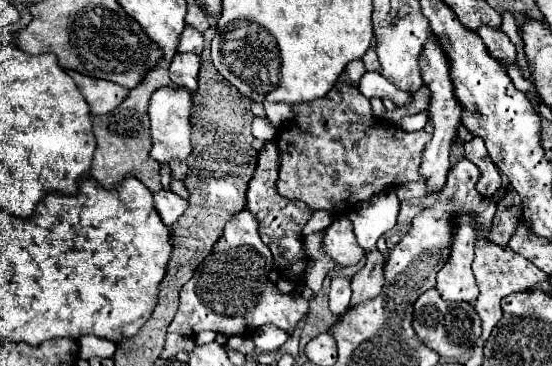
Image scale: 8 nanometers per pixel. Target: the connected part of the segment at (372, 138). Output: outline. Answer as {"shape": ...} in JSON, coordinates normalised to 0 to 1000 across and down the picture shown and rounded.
{"shape":[[[643,161],[614,205],[607,243],[600,243],[592,265],[563,281],[531,287],[538,309],[534,331],[502,358],[502,396],[509,413],[502,522],[513,538],[553,549],[563,577],[589,571],[600,582],[629,582],[705,511],[745,500],[745,495],[770,495],[770,484],[759,473],[759,456],[763,456],[766,407],[781,385],[781,363],[774,358],[734,363],[723,347],[694,342],[694,331],[679,325],[672,309],[668,270],[658,265],[650,249],[650,216],[658,210],[661,194],[665,189],[658,183],[658,167]]]}

